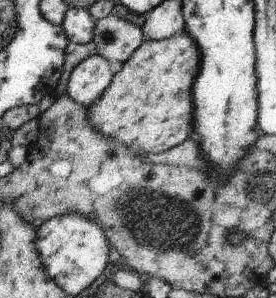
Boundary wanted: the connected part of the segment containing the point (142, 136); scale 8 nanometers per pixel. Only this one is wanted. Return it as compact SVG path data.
M182 32L179 35L161 40L161 41L148 41L142 43L141 47L138 47L134 52L132 58L128 62L123 63L122 69L113 74L113 80L110 86L106 88L104 94L94 104L88 106L89 125L98 133L103 134L105 137L115 140L122 146L129 148L136 155L156 155L158 153L168 151L172 147L176 147L177 144L184 142L189 138L189 135L193 132L193 99L192 99L192 86L194 79L197 76L198 67L200 67L201 52L198 50L195 40L186 32Z

